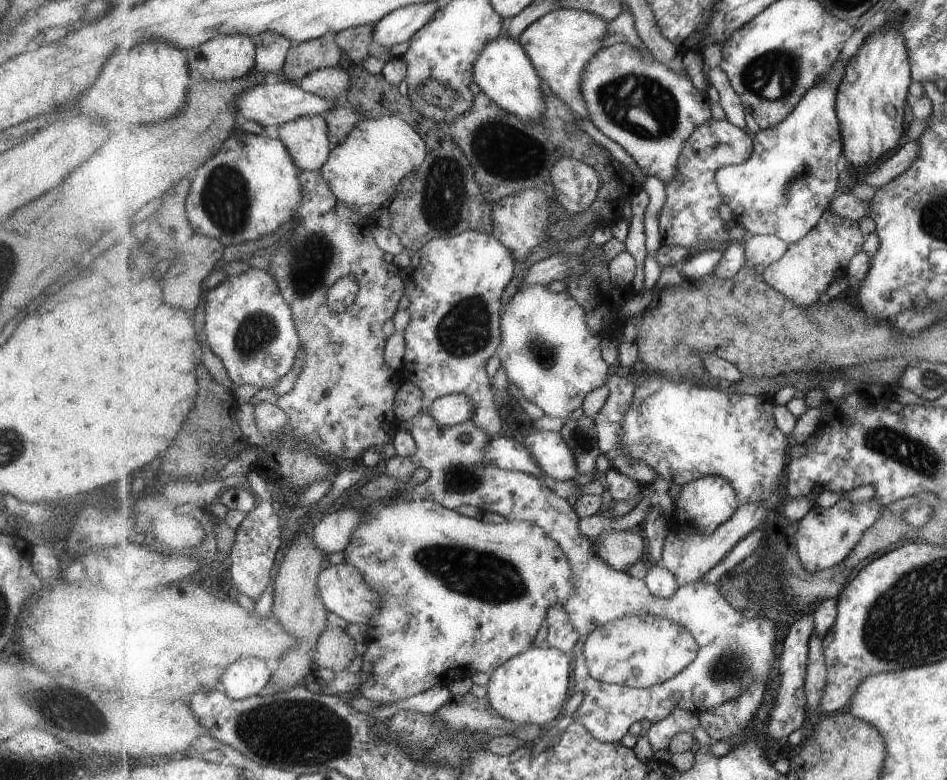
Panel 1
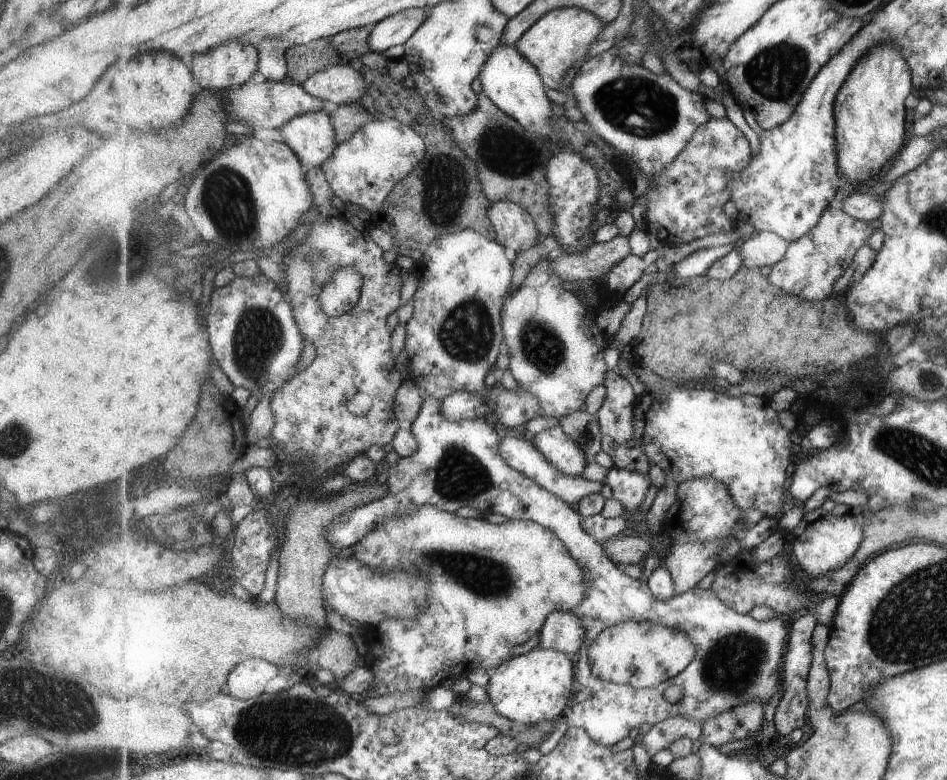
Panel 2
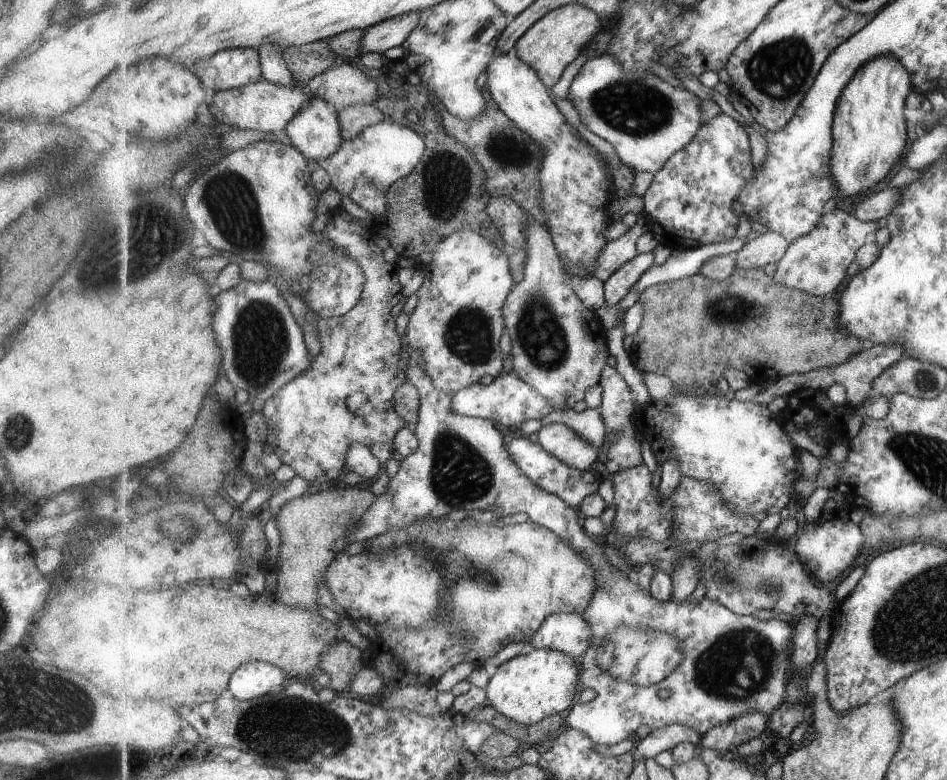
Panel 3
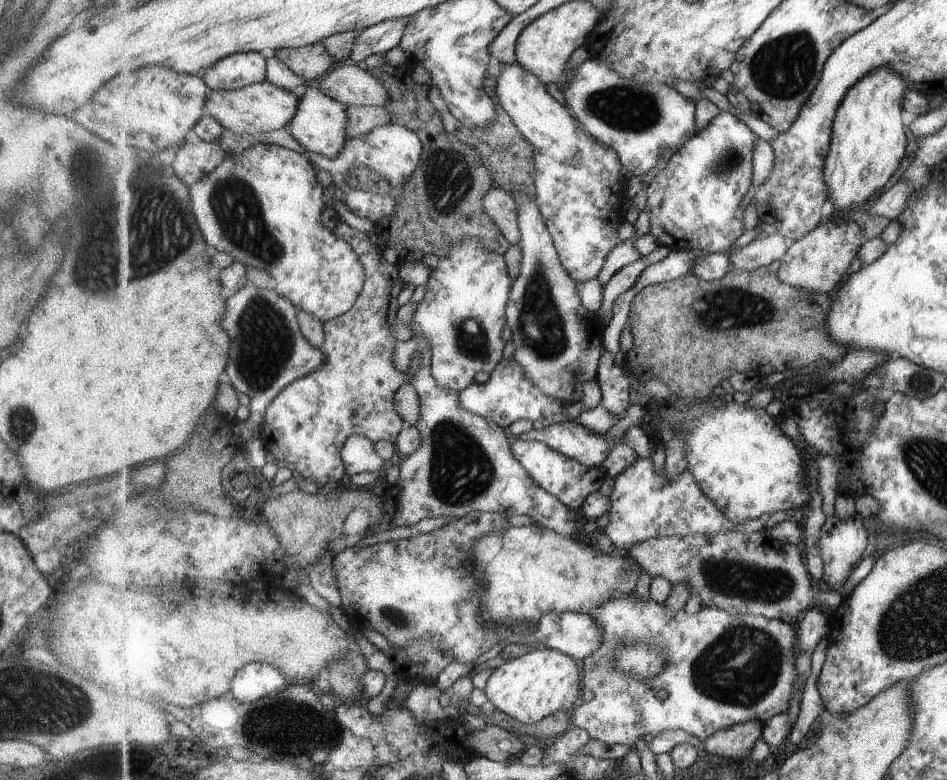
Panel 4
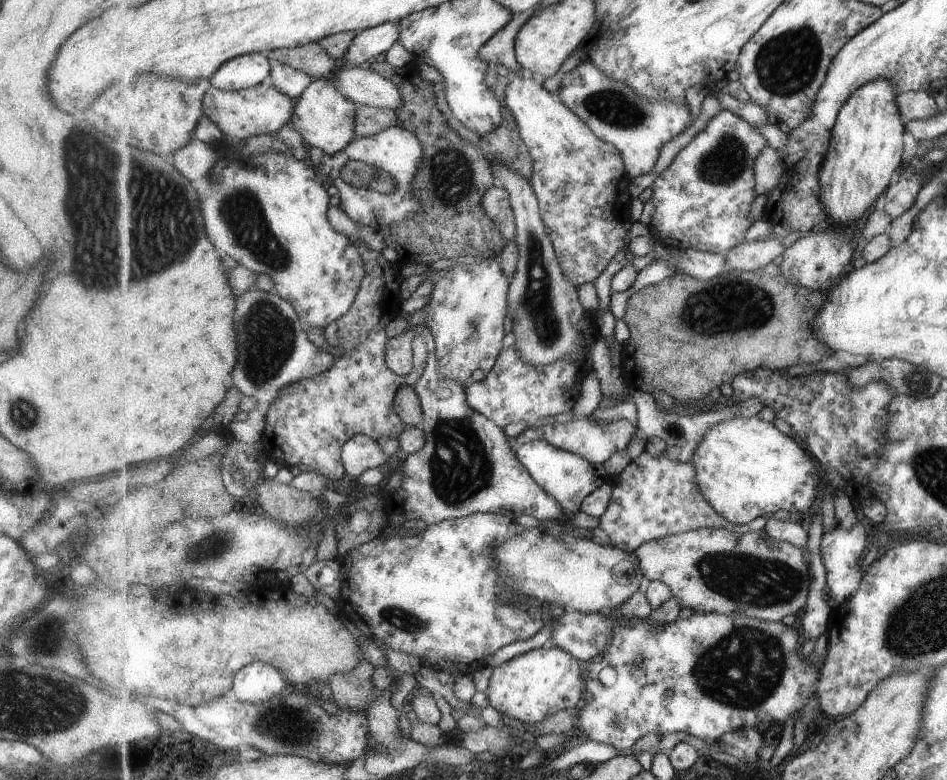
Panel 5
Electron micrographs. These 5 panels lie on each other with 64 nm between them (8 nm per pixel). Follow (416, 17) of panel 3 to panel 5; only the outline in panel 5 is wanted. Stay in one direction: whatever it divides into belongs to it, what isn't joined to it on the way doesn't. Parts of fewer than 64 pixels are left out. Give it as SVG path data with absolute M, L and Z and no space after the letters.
M389 22L358 33L341 65L361 66L373 58L385 54L395 42L400 42L400 22Z

